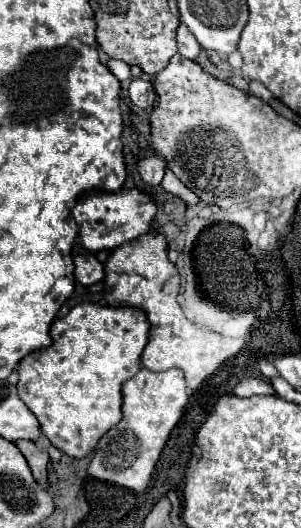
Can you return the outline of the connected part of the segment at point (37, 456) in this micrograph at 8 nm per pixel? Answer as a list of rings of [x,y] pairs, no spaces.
[[[20,439],[20,441],[16,443],[16,447],[18,447],[18,449],[22,451],[22,455],[26,457],[28,467],[32,469],[32,475],[36,477],[36,481],[38,481],[38,483],[44,483],[44,481],[46,481],[46,475],[48,475],[48,461],[50,461],[48,453],[46,453],[46,451],[40,451],[40,449],[36,447],[36,443],[30,443],[30,441],[26,441],[26,439]]]

